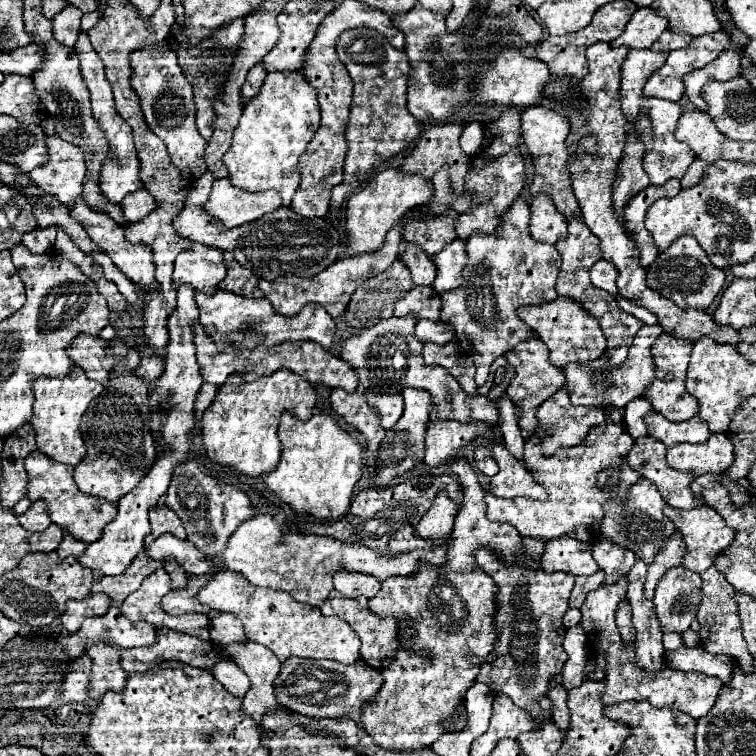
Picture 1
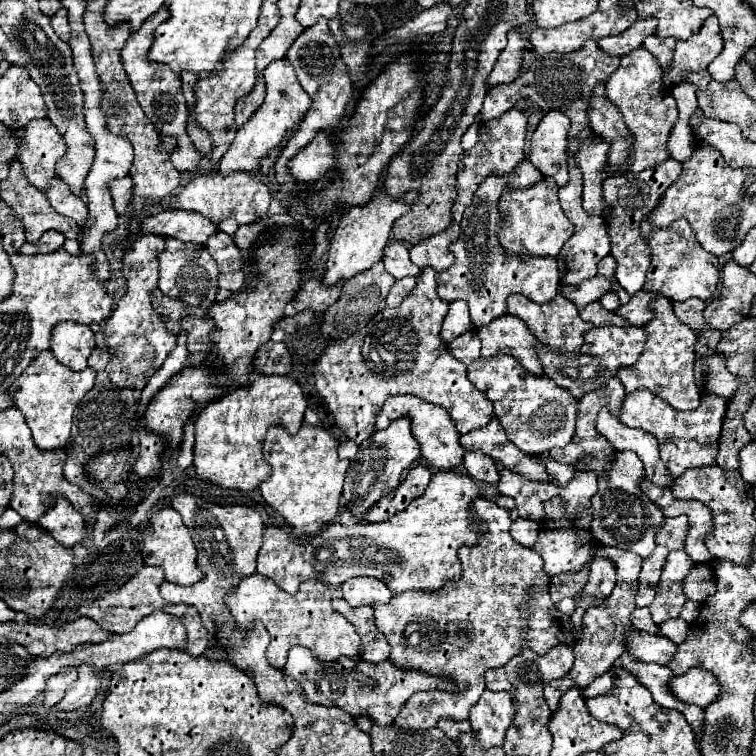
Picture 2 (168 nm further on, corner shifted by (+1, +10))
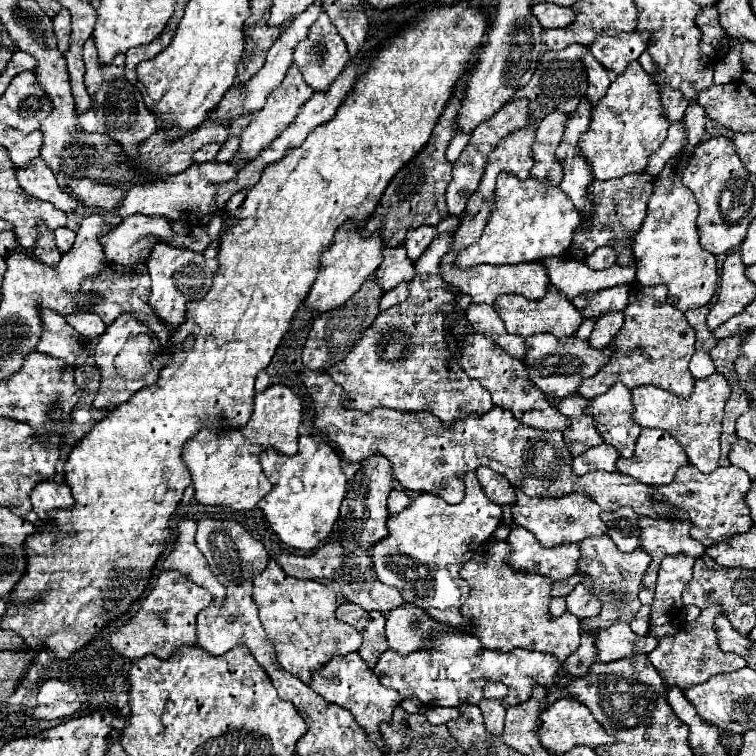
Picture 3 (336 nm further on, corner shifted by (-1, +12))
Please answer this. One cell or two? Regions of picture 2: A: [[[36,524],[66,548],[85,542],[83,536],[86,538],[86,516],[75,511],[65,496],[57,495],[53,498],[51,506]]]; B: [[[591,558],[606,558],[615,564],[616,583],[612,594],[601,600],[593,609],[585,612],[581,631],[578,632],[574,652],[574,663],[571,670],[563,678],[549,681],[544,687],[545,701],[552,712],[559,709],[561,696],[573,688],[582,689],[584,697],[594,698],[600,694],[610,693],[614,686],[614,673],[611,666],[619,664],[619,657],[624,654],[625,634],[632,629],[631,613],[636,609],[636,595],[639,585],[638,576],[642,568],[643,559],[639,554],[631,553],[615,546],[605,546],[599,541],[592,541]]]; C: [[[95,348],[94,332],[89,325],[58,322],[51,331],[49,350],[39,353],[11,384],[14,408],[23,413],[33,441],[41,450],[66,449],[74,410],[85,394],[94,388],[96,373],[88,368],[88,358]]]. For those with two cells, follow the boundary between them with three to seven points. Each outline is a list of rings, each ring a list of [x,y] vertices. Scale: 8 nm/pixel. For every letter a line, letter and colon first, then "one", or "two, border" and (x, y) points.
A: one
B: two, border (610, 670), (600, 674), (582, 689)
C: two, border (49, 350), (56, 359), (72, 369), (80, 370), (87, 368)

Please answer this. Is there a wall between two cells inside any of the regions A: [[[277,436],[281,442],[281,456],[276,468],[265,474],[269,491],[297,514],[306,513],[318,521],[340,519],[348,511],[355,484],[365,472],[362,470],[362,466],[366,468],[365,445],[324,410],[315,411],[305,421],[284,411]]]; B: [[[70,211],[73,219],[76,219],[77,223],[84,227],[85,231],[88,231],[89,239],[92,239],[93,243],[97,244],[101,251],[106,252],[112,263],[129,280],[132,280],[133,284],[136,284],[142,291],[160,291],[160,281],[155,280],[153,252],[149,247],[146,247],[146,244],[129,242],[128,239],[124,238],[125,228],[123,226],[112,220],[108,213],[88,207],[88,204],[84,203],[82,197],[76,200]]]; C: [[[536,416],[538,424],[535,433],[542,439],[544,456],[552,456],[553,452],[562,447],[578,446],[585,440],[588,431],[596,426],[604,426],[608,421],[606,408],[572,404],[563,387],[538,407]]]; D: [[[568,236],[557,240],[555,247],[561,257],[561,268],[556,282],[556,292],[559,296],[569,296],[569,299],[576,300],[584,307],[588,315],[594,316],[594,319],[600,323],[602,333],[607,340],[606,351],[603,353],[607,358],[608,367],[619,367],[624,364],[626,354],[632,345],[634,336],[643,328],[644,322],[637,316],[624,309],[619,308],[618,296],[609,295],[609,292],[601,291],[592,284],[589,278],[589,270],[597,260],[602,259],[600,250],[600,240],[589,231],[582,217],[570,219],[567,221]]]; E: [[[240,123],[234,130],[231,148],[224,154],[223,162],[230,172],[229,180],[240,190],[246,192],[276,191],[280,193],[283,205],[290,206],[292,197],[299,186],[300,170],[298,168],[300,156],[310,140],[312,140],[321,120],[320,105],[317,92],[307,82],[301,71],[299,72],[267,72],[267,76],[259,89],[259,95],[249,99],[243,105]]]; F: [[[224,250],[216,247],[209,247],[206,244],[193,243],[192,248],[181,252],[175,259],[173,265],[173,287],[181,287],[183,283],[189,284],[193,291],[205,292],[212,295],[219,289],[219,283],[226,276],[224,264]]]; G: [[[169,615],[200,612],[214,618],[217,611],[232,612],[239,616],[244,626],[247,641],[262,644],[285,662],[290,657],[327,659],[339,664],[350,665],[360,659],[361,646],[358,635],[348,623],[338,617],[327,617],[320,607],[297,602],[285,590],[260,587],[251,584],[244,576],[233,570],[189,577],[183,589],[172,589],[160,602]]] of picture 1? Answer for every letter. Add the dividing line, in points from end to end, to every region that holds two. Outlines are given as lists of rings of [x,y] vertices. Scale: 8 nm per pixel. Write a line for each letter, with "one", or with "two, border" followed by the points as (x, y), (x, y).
A: one
B: one
C: one
D: one
E: one
F: one
G: two, border (209, 574), (203, 586), (196, 593), (196, 598), (203, 605), (217, 610)

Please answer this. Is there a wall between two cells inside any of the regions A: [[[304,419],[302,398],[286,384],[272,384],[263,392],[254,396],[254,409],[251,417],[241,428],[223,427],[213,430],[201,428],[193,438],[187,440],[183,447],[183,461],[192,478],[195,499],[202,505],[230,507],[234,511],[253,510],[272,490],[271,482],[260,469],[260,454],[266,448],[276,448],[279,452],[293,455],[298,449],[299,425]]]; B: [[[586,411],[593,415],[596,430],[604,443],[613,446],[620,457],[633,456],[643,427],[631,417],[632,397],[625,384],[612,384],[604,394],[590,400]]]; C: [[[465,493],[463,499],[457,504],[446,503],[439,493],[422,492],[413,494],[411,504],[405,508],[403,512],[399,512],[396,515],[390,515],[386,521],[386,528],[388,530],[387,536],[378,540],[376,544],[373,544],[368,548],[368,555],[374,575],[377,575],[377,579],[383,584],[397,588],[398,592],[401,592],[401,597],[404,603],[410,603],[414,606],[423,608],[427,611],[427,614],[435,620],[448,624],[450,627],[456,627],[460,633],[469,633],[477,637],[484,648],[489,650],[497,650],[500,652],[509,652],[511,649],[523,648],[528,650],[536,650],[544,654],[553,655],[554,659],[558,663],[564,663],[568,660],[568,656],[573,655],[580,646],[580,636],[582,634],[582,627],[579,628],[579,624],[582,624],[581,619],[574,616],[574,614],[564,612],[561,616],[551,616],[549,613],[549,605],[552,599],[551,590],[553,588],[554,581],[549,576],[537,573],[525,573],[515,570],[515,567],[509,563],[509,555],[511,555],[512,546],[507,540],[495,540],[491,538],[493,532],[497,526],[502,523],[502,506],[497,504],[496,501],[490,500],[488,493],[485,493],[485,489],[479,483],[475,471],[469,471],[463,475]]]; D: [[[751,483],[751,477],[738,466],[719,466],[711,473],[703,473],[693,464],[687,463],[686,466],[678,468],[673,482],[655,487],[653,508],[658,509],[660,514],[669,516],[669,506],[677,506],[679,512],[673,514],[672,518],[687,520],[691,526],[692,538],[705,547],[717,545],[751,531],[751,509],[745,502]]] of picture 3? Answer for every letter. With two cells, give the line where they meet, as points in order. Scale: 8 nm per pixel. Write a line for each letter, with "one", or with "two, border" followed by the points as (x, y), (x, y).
A: one
B: one
C: two, border (490, 539), (487, 539), (459, 570), (469, 588), (459, 613), (469, 623), (458, 628)
D: one

